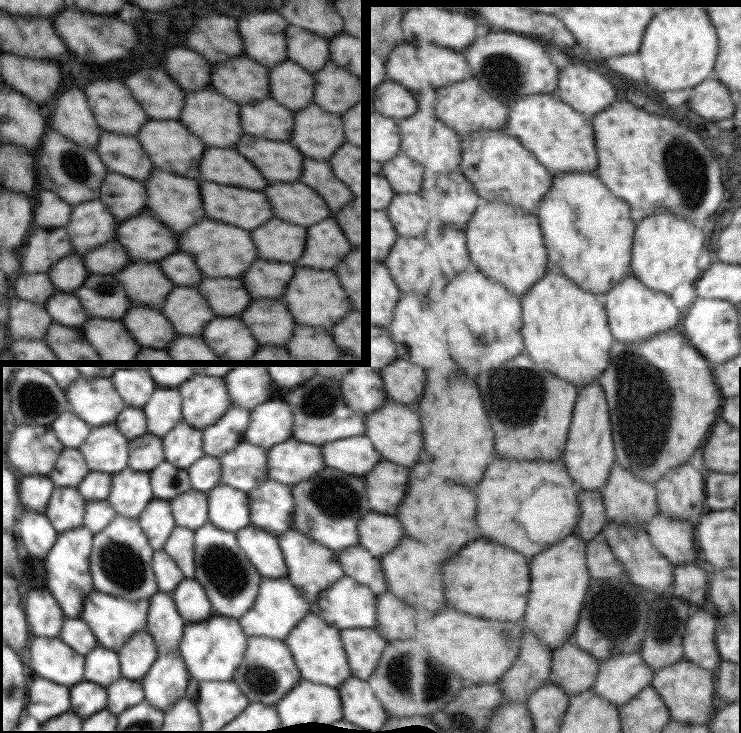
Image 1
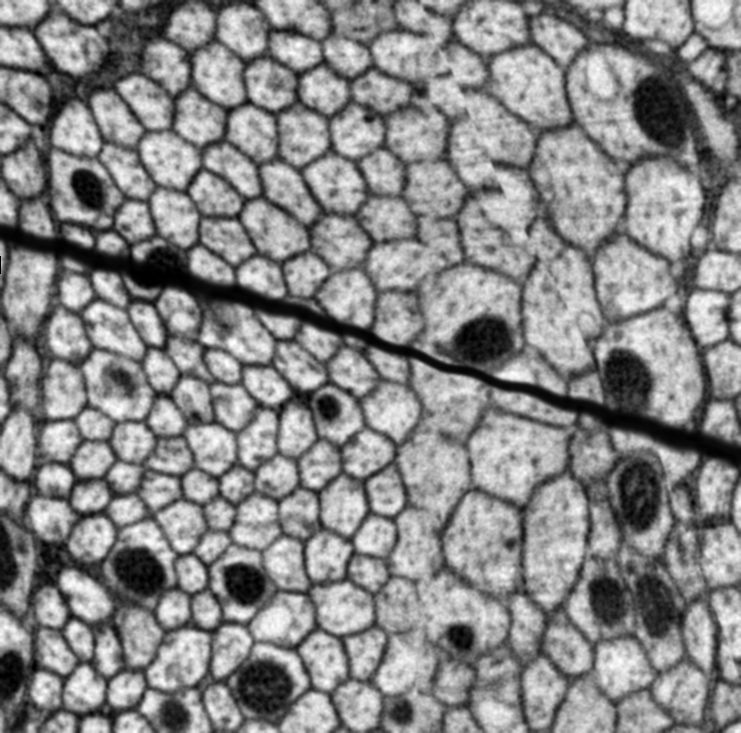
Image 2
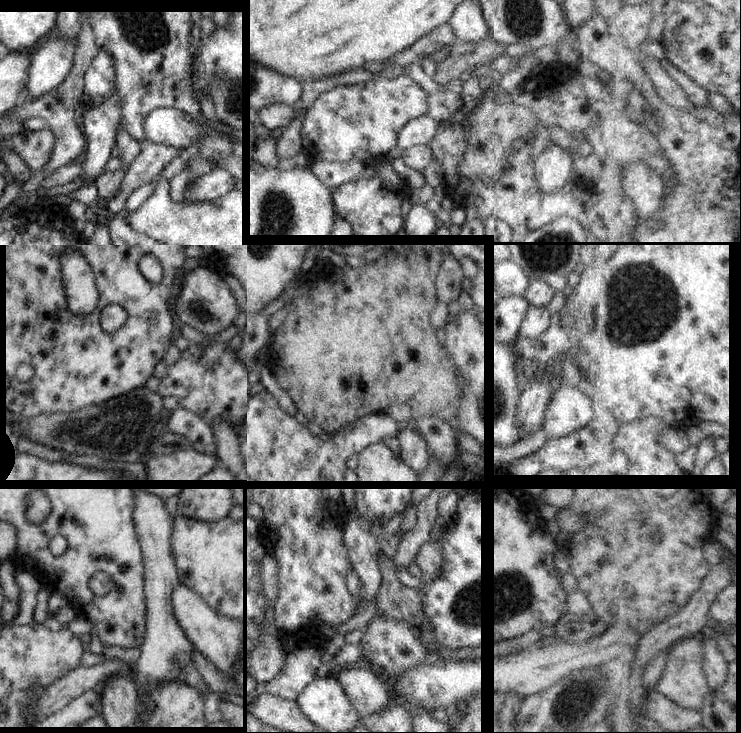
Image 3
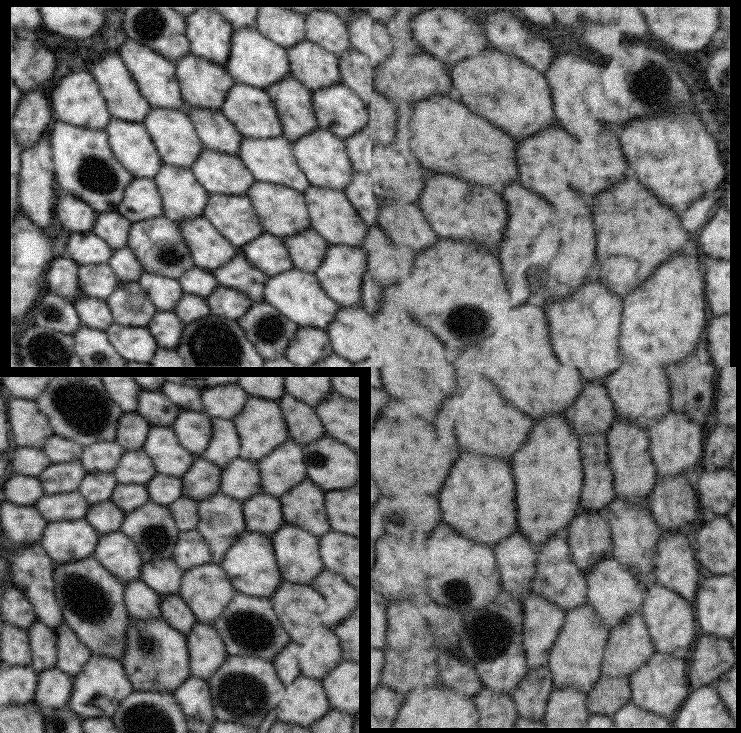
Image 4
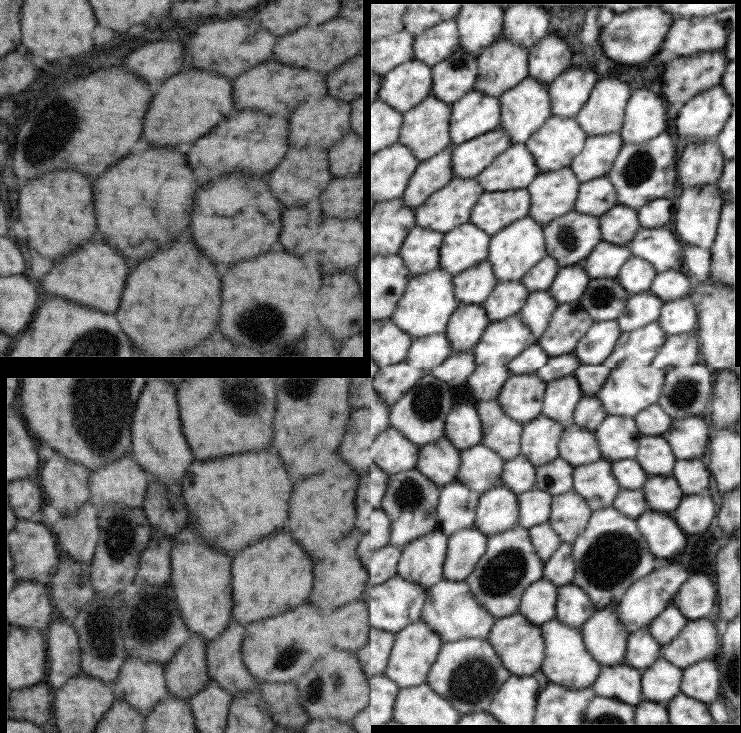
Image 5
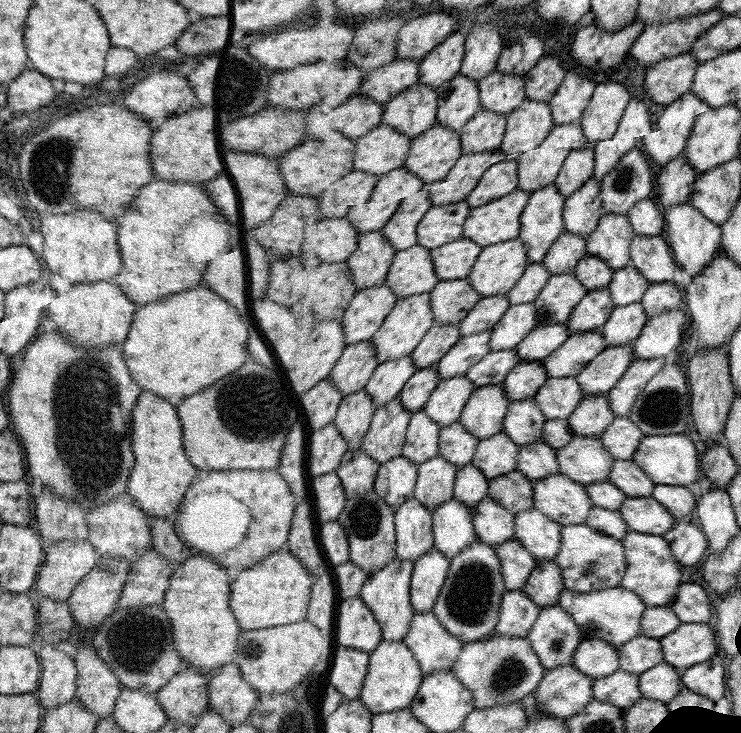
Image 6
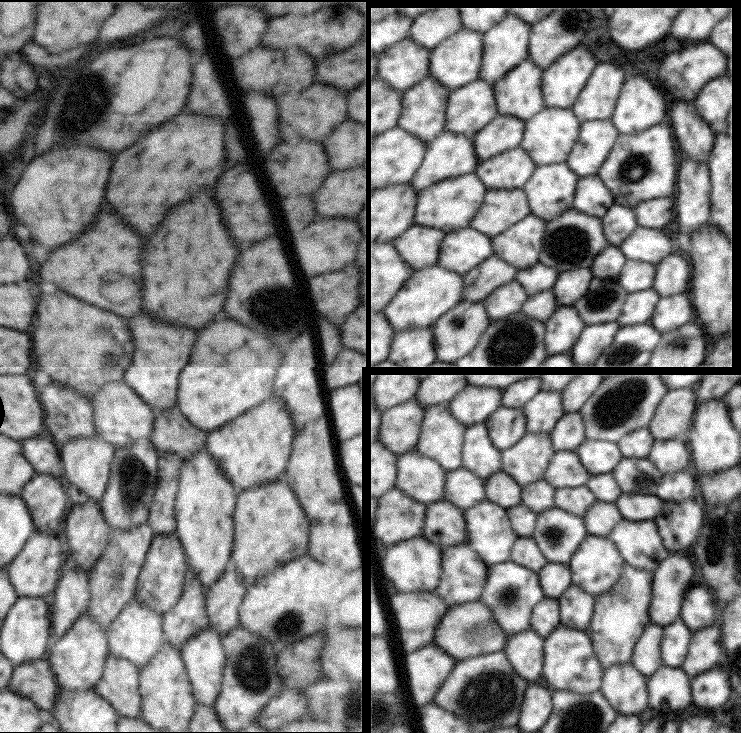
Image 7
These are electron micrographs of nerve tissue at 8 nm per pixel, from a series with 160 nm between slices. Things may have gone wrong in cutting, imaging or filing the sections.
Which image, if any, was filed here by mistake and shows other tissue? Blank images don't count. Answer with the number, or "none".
3

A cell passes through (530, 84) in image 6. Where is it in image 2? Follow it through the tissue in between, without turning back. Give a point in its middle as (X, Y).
(168, 66)

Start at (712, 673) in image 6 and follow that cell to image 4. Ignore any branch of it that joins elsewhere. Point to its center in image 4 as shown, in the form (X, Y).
(13, 687)

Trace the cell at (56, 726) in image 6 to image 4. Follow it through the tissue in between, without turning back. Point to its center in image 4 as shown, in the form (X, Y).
(669, 616)

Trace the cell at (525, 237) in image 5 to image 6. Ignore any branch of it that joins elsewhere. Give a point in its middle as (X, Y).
(499, 267)

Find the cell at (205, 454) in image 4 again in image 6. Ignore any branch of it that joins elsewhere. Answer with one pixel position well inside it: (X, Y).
(455, 444)

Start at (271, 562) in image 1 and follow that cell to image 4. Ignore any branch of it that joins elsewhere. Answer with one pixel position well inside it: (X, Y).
(251, 565)

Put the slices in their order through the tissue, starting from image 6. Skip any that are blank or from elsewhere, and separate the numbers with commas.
6, 1, 5, 2, 7, 4

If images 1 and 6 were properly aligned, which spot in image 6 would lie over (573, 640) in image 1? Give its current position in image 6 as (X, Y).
(182, 651)

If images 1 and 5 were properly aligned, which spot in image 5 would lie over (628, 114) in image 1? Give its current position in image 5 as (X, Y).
(104, 95)

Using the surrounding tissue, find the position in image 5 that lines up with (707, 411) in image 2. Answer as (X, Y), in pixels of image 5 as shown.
(21, 411)

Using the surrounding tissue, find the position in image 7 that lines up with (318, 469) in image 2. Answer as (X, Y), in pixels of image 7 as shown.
(424, 489)

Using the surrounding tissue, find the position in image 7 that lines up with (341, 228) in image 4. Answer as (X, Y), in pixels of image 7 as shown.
(385, 218)

